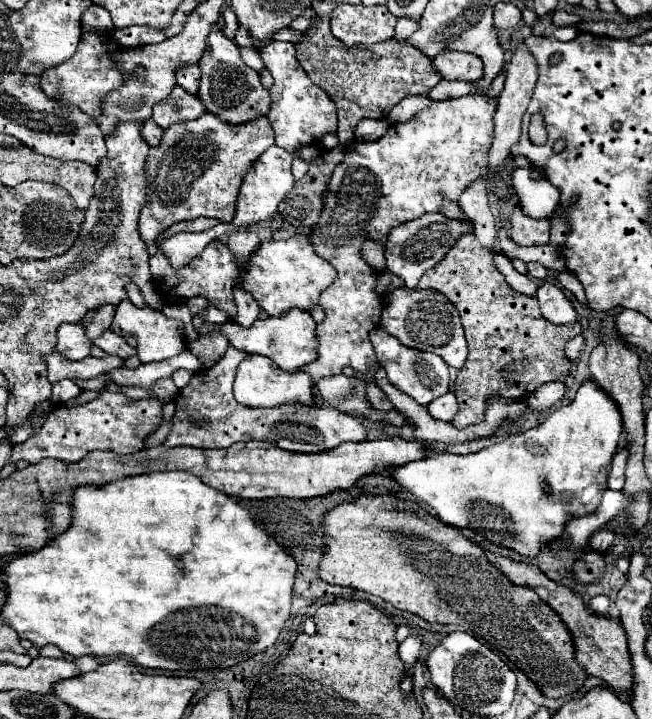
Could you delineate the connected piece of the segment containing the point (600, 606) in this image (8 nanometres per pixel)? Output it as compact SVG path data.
M596 595L592 597L590 601L590 607L598 613L598 615L606 615L608 613L608 605L610 605L610 599L606 595Z

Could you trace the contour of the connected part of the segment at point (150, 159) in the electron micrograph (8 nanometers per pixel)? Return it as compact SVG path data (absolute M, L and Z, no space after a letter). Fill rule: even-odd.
M206 113L194 121L176 123L176 135L166 129L158 147L146 157L146 203L140 211L138 231L150 255L158 251L156 239L166 227L196 217L216 217L230 221L234 217L236 197L242 179L258 157L274 145L274 131L268 117L258 117L250 123L230 125L216 115Z

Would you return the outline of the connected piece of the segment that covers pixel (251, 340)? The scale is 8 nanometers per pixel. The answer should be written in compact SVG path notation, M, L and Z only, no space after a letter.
M292 309L284 317L258 319L250 327L238 327L238 323L234 323L234 321L228 321L228 323L206 323L206 327L214 327L214 333L222 333L224 337L228 337L230 345L240 349L240 351L248 351L248 353L270 357L286 373L294 373L294 371L302 369L306 363L316 359L316 347L318 347L316 327L318 325L316 325L316 321L312 319L312 315L308 311Z

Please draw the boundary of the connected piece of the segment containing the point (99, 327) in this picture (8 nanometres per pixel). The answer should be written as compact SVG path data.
M102 305L98 307L96 315L94 315L94 321L86 327L86 335L90 339L96 339L102 331L106 331L110 325L112 325L112 317L114 317L114 305Z

